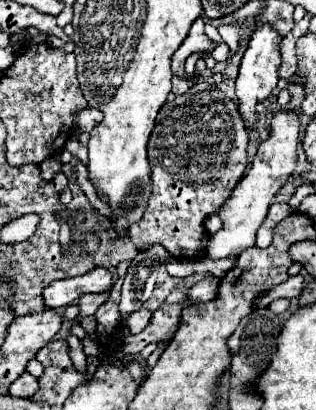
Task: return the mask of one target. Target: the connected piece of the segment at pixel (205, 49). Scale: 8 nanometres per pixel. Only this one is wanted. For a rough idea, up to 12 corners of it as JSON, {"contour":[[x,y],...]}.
{"contour":[[198,18],[172,56],[172,74],[190,78],[184,70],[190,54],[208,56],[212,40]]}

